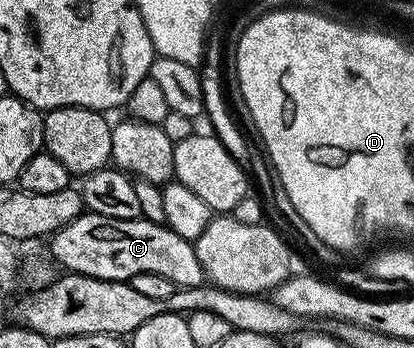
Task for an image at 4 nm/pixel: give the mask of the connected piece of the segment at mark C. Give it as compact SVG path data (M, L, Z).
M87 211L50 236L49 243L52 257L67 273L123 283L138 275L160 275L173 281L176 288L201 287L205 283L205 272L201 261L197 261L194 242L177 237L164 224L142 217L118 219Z

